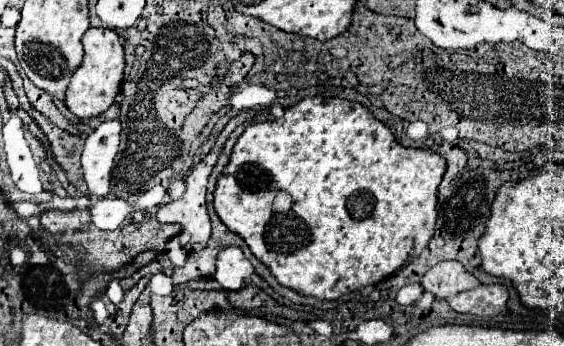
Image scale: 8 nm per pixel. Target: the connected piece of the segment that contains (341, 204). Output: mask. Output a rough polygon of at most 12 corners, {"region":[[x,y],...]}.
{"region":[[360,105],[246,127],[214,191],[280,285],[416,259],[446,161]]}

